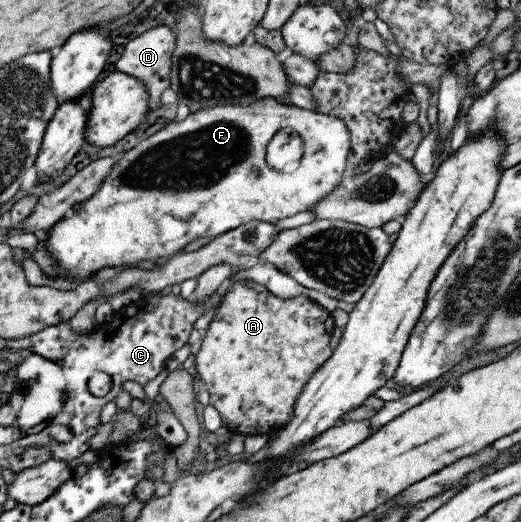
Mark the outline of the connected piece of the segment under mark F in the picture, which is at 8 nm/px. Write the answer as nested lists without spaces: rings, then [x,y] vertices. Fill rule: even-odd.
[[[263,98],[257,100],[254,104],[246,106],[227,103],[225,105],[212,105],[211,107],[200,109],[197,113],[187,114],[187,117],[183,121],[169,122],[164,128],[161,128],[136,146],[123,152],[121,157],[115,162],[112,170],[108,172],[107,177],[104,177],[99,189],[88,200],[81,202],[79,204],[80,207],[75,212],[67,213],[65,217],[61,218],[47,230],[49,235],[43,250],[53,256],[59,267],[65,269],[65,279],[79,283],[89,278],[91,273],[99,271],[101,267],[129,265],[129,263],[137,263],[141,259],[154,261],[157,257],[167,257],[167,255],[172,255],[182,250],[187,243],[194,239],[201,239],[201,237],[216,238],[222,233],[235,229],[237,226],[251,220],[271,224],[283,217],[291,217],[299,213],[299,211],[311,210],[313,206],[322,200],[322,197],[327,196],[333,188],[336,188],[337,184],[340,184],[340,181],[348,172],[346,170],[346,161],[350,152],[349,142],[349,130],[340,119],[333,116],[326,116],[325,114],[317,114],[311,110],[304,110],[291,103],[284,104],[275,98]],[[281,129],[294,131],[300,137],[302,143],[302,156],[299,160],[298,168],[288,174],[271,169],[264,160],[266,145],[273,135],[281,131]]]

